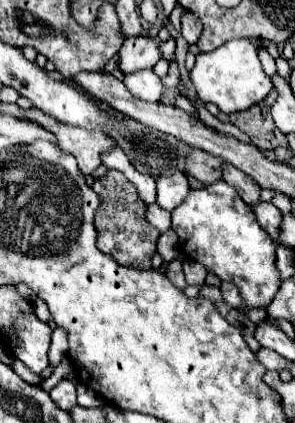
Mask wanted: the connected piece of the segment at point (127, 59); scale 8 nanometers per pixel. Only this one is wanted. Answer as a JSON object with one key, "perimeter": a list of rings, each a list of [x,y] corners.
{"perimeter":[[[140,35],[136,39],[126,39],[118,51],[120,61],[118,61],[118,69],[122,73],[134,73],[134,71],[142,71],[142,69],[152,69],[158,59],[158,43],[146,35]]]}

